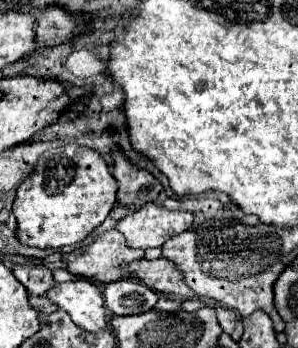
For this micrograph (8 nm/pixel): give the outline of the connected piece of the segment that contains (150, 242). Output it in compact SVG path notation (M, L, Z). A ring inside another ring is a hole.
M141 205L137 211L117 221L115 229L123 233L127 245L133 249L161 247L169 237L179 235L193 223L189 211L169 211L161 205Z

